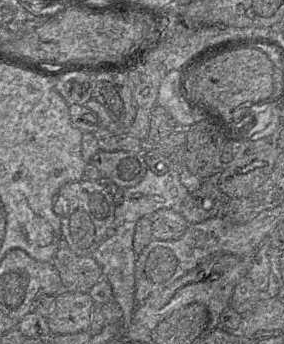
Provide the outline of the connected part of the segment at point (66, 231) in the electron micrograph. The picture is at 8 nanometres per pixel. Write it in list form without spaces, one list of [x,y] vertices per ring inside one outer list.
[[[82,179],[61,186],[55,196],[54,211],[57,214],[60,203],[66,203],[66,214],[61,215],[61,238],[69,248],[80,256],[91,256],[110,234],[114,222],[115,204],[110,193],[99,181]]]

